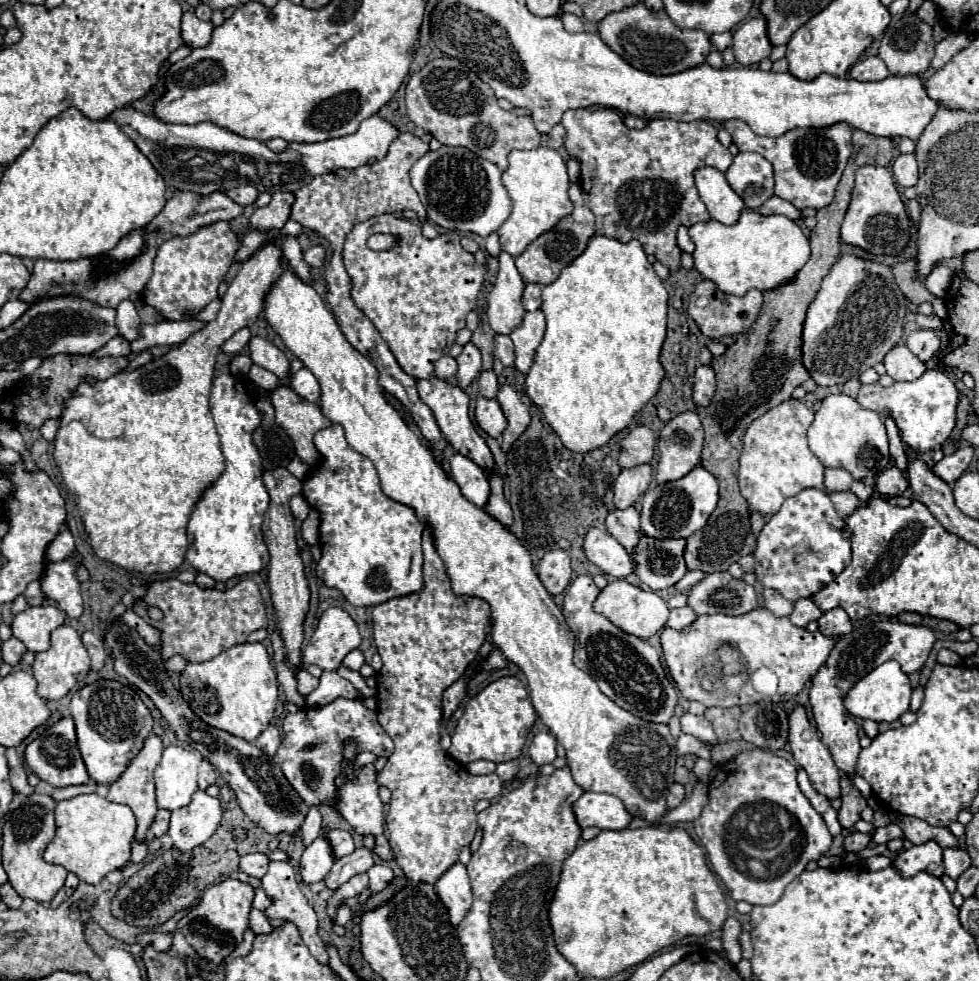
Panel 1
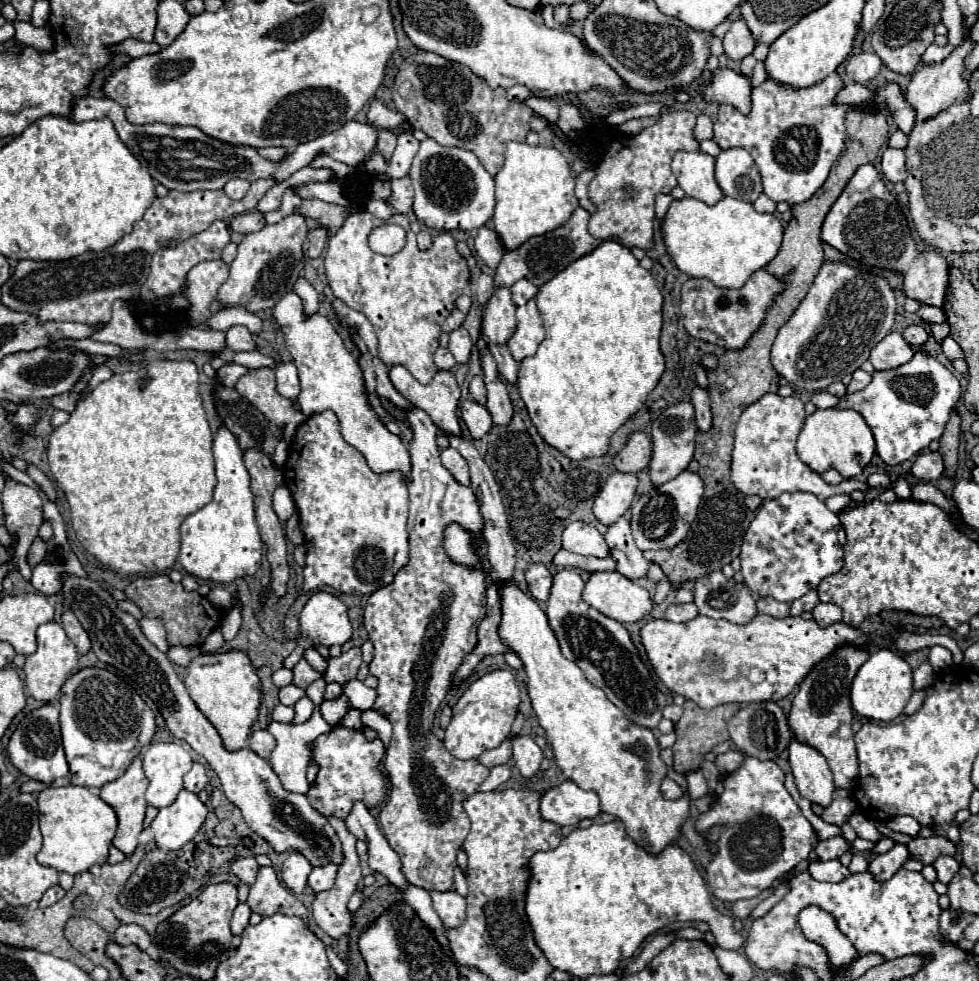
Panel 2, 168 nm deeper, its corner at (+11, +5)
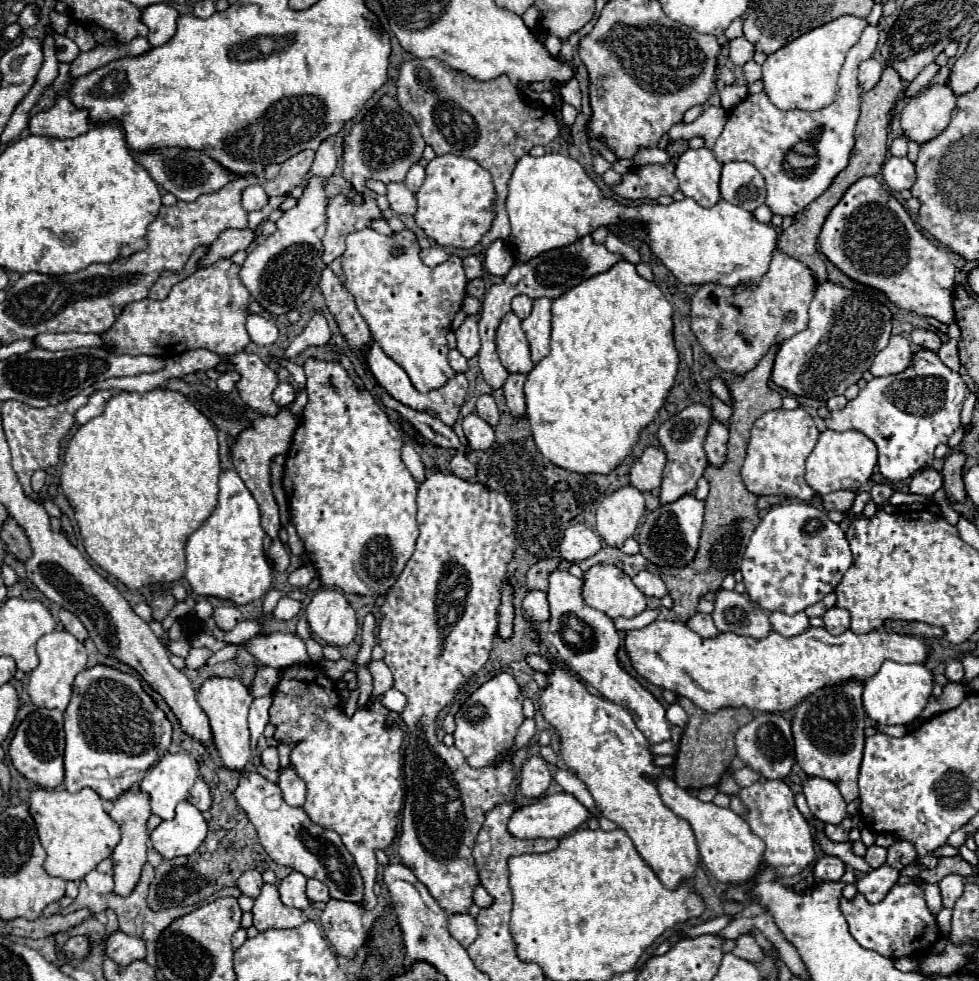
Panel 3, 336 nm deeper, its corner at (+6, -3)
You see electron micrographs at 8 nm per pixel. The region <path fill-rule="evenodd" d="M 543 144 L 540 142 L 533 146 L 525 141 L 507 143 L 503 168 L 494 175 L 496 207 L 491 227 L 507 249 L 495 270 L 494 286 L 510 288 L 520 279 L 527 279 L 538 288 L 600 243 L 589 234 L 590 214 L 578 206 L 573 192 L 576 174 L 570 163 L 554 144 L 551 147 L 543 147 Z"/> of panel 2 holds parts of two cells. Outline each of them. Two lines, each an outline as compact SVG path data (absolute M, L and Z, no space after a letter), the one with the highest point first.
M507 143L503 168L494 175L496 207L491 227L507 250L517 249L530 237L549 233L567 223L578 206L573 192L576 174L570 163L554 144L551 147L543 144Z
M577 206L567 223L549 233L530 237L517 249L507 250L495 270L494 286L510 288L520 279L527 279L538 288L559 271L563 271L572 261L579 259L583 254L590 253L600 242L589 234L589 218L588 211Z

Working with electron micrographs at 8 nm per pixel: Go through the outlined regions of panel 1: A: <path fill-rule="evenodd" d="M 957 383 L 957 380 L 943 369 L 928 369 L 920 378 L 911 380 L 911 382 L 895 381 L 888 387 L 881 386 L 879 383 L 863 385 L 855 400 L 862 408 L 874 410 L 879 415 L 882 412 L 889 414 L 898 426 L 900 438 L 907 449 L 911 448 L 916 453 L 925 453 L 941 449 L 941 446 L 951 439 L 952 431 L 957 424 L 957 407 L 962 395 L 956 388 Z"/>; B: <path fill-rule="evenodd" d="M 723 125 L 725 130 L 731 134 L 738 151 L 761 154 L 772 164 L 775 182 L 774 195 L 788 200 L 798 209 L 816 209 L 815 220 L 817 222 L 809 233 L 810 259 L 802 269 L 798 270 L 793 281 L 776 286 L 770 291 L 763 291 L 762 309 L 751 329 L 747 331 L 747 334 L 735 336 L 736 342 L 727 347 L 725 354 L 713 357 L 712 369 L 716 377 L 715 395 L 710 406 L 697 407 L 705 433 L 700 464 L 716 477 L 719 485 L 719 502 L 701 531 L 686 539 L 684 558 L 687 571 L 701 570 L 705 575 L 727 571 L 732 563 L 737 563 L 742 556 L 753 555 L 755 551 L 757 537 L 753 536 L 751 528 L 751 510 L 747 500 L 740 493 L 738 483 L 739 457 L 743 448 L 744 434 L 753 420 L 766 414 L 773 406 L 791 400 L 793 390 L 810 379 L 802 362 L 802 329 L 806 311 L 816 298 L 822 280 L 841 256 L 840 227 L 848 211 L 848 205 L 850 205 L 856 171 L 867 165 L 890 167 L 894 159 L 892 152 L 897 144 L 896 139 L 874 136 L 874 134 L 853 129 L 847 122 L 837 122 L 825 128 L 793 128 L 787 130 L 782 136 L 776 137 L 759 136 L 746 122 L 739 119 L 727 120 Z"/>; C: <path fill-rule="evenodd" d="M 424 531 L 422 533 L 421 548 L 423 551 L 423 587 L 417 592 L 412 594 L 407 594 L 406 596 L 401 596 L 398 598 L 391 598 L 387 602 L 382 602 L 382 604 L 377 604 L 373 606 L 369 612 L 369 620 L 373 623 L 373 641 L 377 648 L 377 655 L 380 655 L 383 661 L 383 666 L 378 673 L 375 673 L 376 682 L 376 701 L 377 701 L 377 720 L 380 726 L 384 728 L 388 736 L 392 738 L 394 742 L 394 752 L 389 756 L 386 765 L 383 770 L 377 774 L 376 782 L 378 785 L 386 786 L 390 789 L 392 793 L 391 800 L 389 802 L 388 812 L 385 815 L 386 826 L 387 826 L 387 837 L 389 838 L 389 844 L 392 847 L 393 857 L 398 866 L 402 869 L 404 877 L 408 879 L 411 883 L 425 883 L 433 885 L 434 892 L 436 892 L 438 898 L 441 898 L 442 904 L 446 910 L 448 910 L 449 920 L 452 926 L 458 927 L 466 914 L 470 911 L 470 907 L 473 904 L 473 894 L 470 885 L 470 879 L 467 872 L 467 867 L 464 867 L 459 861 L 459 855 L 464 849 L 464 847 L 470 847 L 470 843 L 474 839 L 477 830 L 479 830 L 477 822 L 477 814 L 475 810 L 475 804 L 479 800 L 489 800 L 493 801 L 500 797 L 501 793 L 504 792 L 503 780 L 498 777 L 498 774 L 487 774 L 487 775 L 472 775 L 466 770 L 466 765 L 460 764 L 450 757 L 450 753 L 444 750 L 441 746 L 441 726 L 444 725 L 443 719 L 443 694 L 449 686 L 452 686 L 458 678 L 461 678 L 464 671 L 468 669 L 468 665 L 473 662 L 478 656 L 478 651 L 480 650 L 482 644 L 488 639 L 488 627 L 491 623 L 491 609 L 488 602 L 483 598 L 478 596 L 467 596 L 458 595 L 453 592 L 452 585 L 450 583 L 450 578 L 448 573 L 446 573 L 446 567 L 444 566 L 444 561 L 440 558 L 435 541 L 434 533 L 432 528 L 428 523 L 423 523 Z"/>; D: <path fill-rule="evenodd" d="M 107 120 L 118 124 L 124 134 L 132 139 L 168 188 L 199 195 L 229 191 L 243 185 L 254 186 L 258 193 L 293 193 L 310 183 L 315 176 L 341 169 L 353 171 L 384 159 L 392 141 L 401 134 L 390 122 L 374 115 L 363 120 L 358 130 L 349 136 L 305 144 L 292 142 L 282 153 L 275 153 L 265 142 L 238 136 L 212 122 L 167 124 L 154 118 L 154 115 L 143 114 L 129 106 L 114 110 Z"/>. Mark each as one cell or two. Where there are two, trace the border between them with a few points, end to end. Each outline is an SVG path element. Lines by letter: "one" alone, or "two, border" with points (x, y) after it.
A: one
B: two, border (853, 129), (851, 133), (852, 153), (836, 184), (833, 199), (817, 211)
C: two, border (458, 861), (445, 872), (432, 884)
D: one

